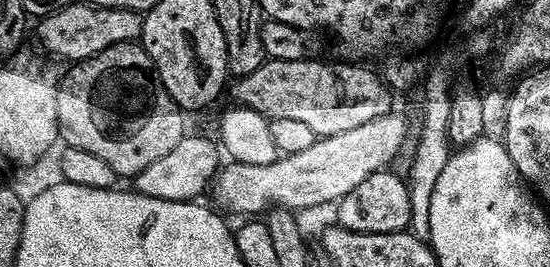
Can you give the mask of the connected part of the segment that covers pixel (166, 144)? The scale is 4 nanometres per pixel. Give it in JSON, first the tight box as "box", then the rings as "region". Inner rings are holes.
{"box":[58,43,185,178],"region":[[[143,43],[115,44],[69,68],[58,90],[60,140],[67,147],[90,150],[114,166],[117,177],[134,178],[182,142],[185,113],[162,86]]]}

